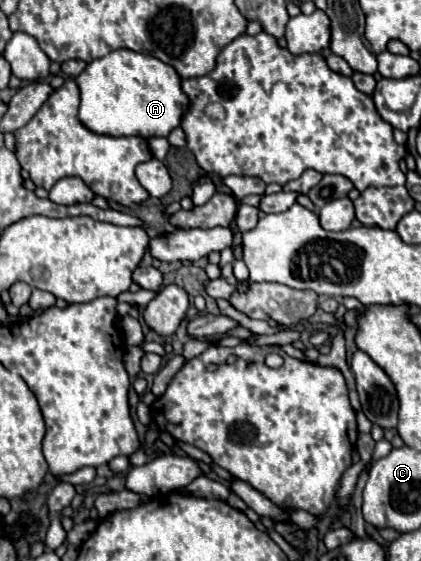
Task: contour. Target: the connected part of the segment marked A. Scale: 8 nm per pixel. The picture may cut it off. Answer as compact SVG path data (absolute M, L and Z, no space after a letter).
M116 49L100 59L94 59L76 77L76 85L80 89L78 119L90 131L100 135L140 135L144 139L166 137L180 125L188 107L188 97L180 91L178 73L160 59L132 49Z

